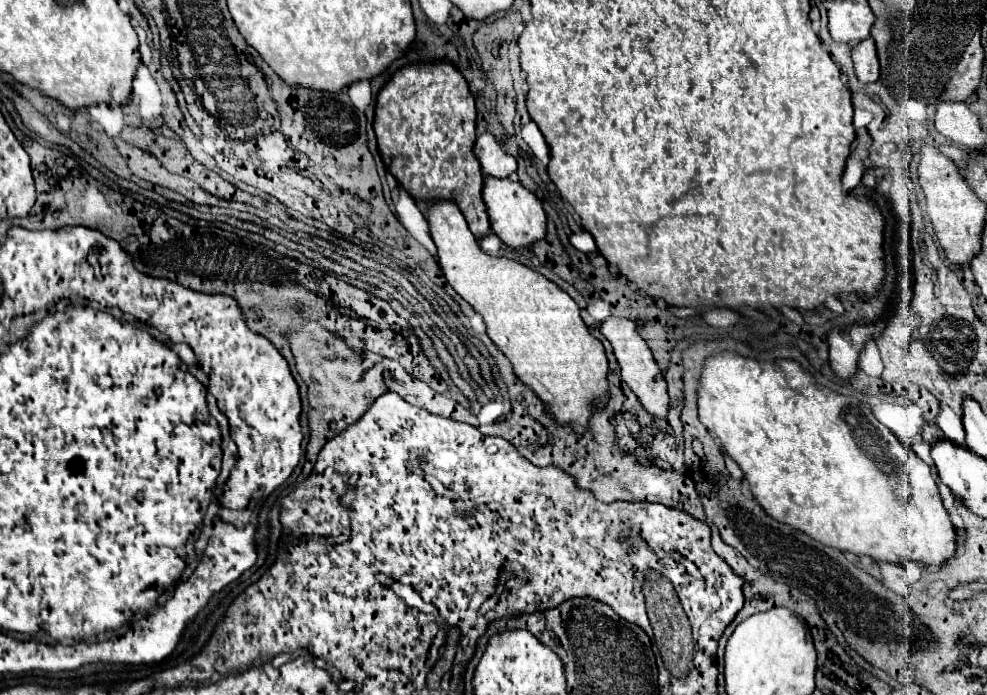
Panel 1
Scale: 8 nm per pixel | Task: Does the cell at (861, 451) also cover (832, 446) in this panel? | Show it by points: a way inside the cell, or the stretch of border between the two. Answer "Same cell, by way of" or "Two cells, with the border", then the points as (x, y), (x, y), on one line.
Same cell, by way of (846, 452)

